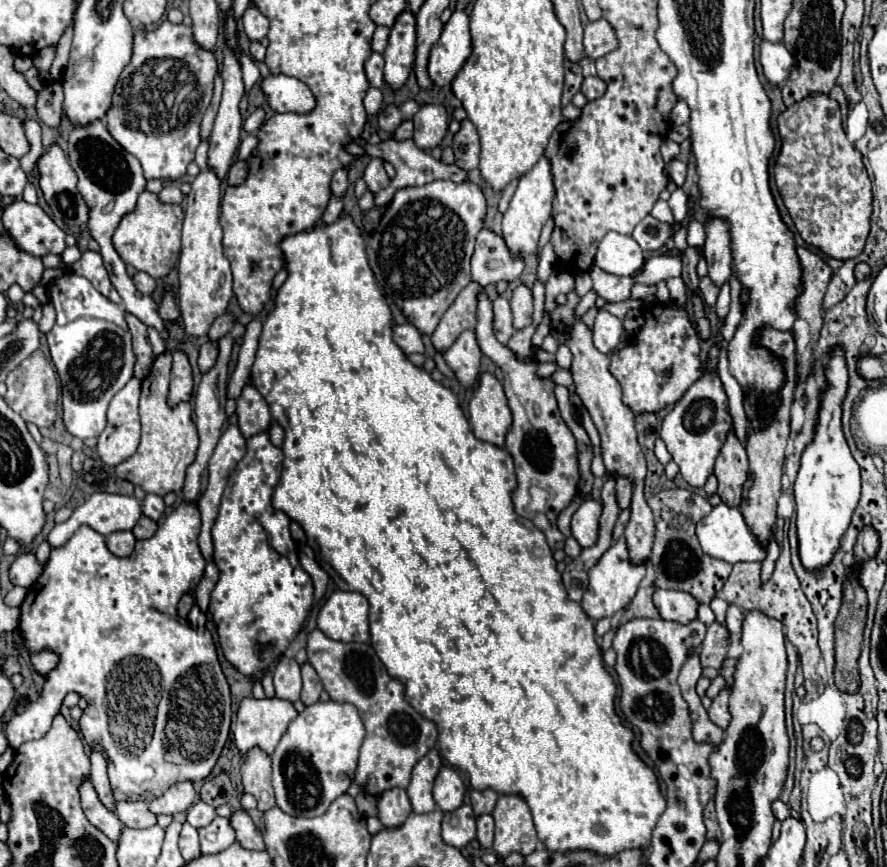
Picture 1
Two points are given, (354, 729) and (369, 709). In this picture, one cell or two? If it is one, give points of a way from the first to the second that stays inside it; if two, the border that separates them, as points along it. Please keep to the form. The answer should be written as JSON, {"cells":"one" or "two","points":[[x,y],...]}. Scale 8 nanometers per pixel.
{"cells":"two","points":[[331,699],[336,702],[354,704],[364,723],[366,735],[360,748],[358,767],[356,768],[353,783]]}

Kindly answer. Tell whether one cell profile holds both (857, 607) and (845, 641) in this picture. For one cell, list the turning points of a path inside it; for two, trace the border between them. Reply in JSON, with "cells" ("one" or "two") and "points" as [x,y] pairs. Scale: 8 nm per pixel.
{"cells":"one","points":[[854,626]]}

